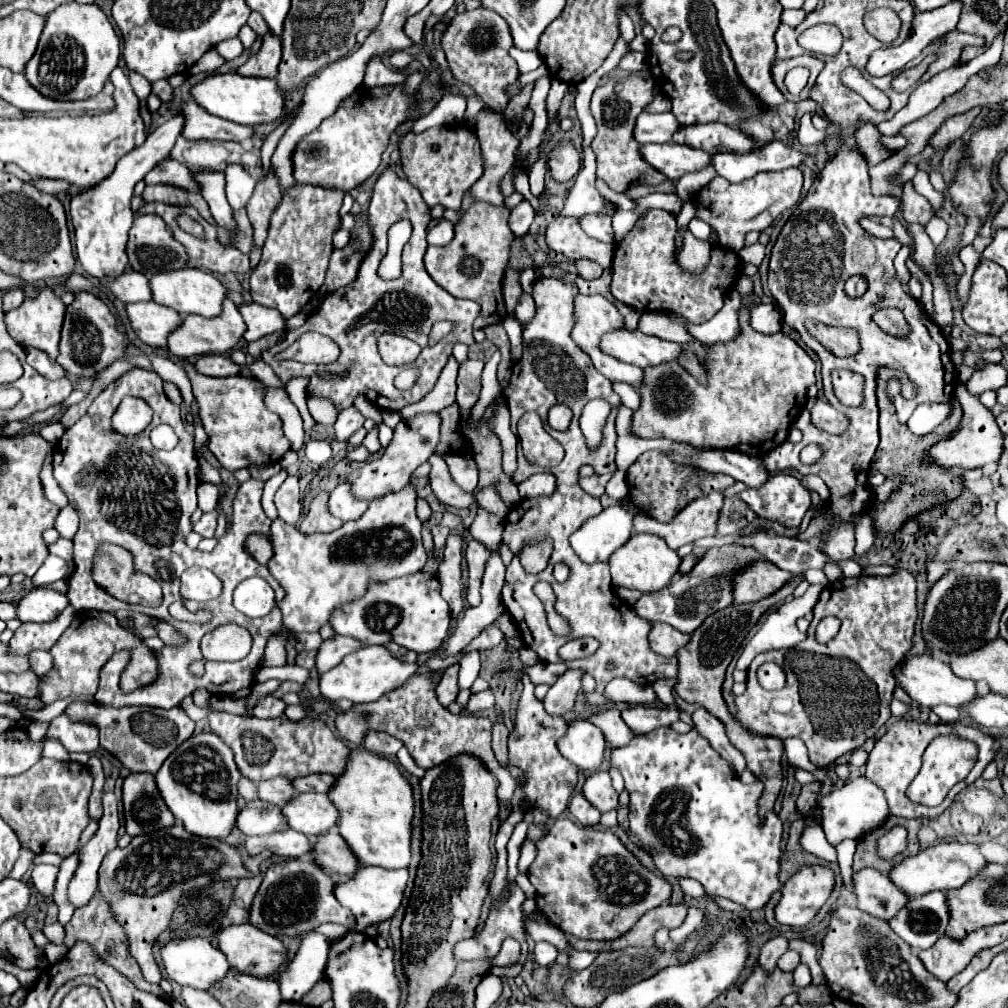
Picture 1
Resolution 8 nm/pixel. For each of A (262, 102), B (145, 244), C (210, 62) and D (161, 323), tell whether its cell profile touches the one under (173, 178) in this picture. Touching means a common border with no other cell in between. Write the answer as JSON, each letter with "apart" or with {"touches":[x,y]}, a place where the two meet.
{"A":"apart","B":"apart","C":"apart","D":"apart"}

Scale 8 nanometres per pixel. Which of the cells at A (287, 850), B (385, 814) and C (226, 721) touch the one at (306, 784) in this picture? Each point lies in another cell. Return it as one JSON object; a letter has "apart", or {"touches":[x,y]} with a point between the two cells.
{"A":"apart","B":{"touches":[332,784]},"C":{"touches":[315,773]}}

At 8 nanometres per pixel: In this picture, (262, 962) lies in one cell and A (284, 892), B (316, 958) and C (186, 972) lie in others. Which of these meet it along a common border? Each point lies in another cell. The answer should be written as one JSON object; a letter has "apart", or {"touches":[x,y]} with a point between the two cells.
{"A":{"touches":[263,930]},"B":{"touches":[280,970]},"C":{"touches":[221,952]}}

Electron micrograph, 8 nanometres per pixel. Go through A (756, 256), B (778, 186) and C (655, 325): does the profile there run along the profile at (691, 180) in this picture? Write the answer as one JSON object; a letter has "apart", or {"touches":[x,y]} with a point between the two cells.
{"A":"apart","B":{"touches":[703,187]},"C":"apart"}

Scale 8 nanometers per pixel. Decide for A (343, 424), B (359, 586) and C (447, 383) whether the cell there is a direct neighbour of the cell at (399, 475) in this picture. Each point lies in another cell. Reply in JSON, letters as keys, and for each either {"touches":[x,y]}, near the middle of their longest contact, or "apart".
{"A":"apart","B":{"touches":[389,493]},"C":{"touches":[420,413]}}

